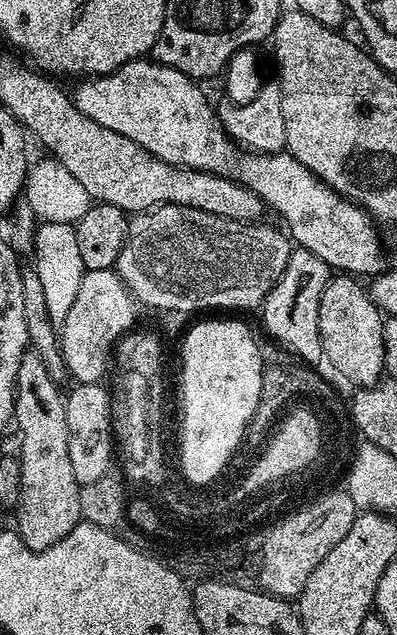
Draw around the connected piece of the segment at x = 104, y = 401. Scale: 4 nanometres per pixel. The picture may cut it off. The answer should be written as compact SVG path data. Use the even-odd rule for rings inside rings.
M102 382L97 383L75 383L72 386L72 391L69 390L65 395L65 402L67 405L67 424L69 425L69 462L73 464L73 477L77 477L77 481L80 485L84 483L92 483L93 481L98 481L100 477L105 477L106 475L112 474L113 467L111 467L111 459L116 458L117 455L117 444L115 441L115 436L111 430L111 392Z

